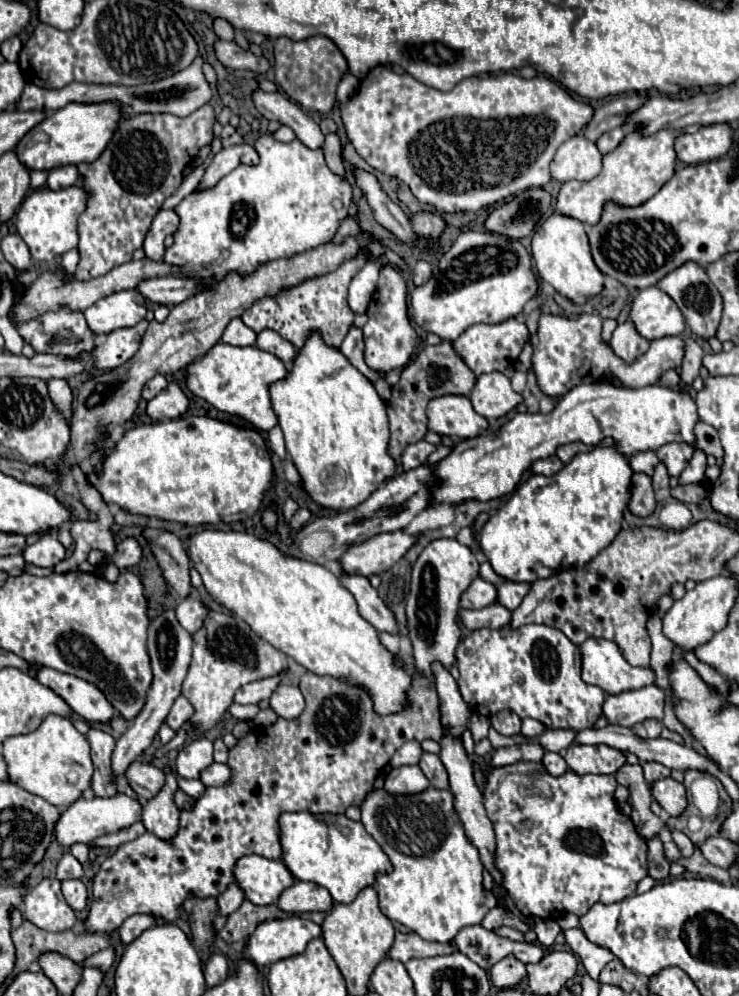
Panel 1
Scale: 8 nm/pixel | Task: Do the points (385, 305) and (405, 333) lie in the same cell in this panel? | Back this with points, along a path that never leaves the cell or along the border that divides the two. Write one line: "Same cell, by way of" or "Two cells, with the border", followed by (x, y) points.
Same cell, by way of (399, 319)

